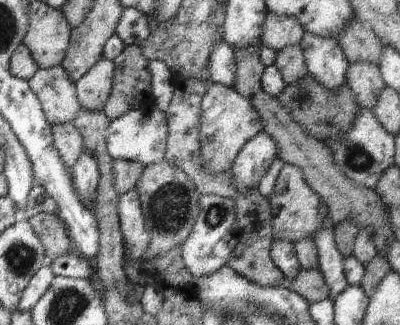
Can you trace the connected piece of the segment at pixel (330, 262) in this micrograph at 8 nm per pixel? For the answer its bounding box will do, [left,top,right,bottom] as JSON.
[314,216,348,300]

